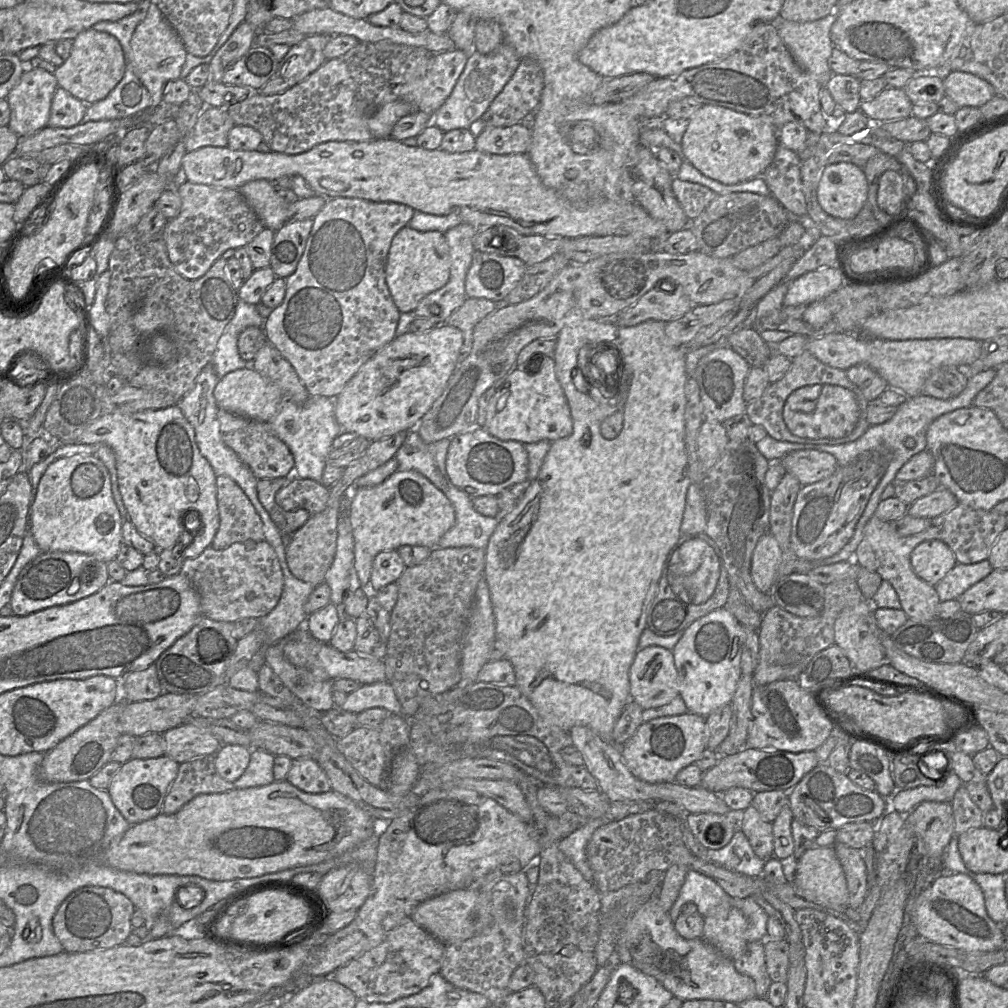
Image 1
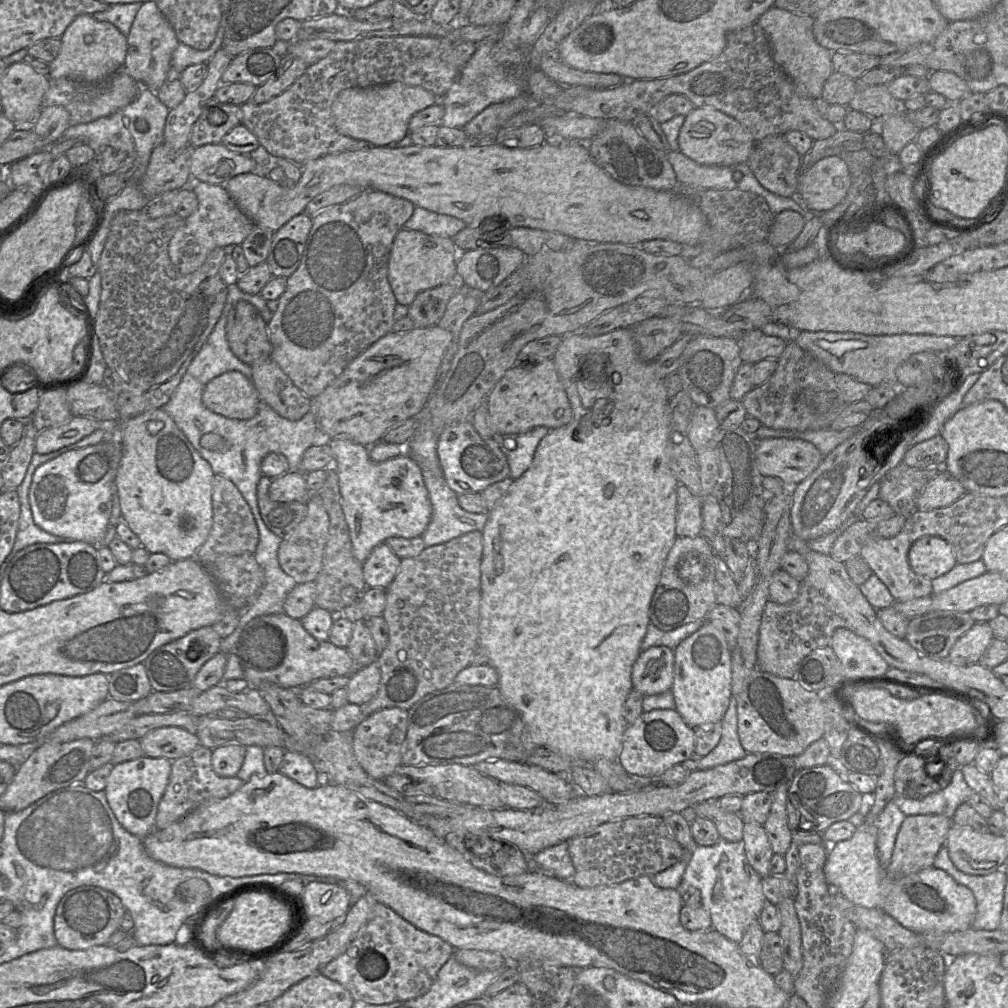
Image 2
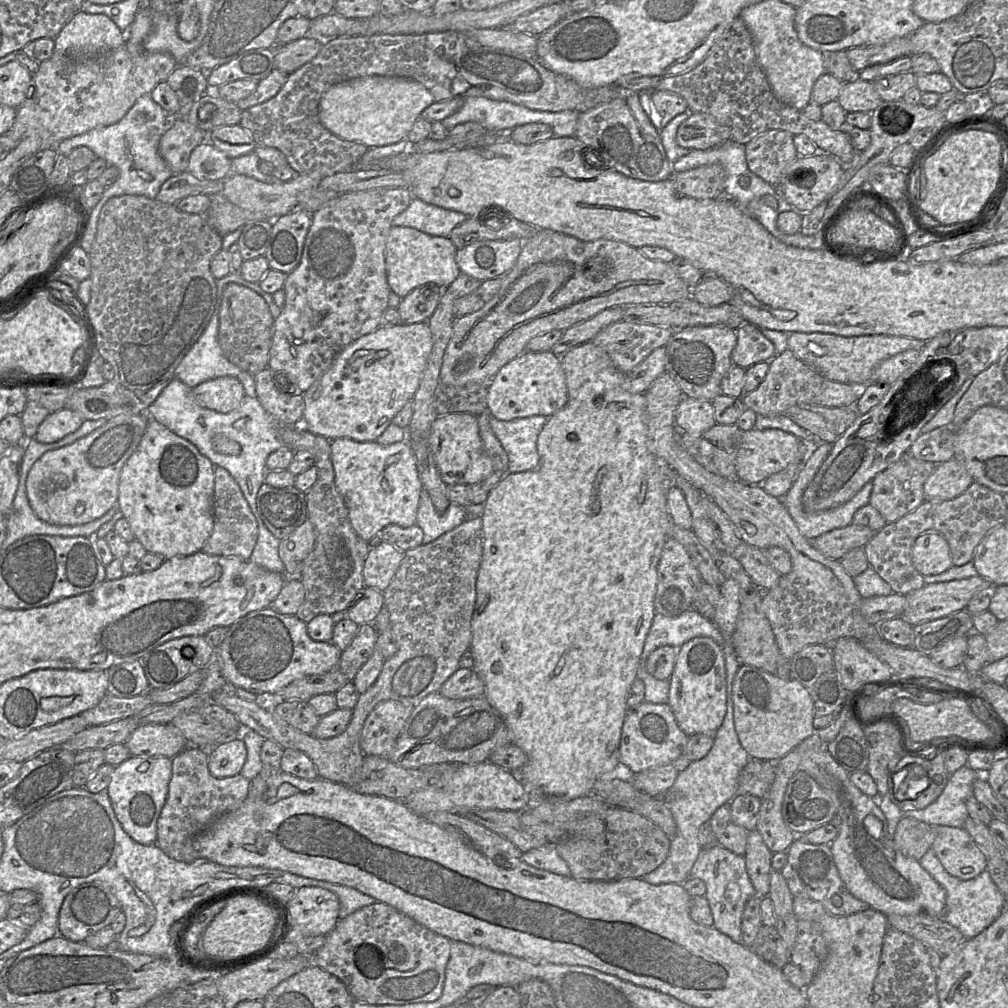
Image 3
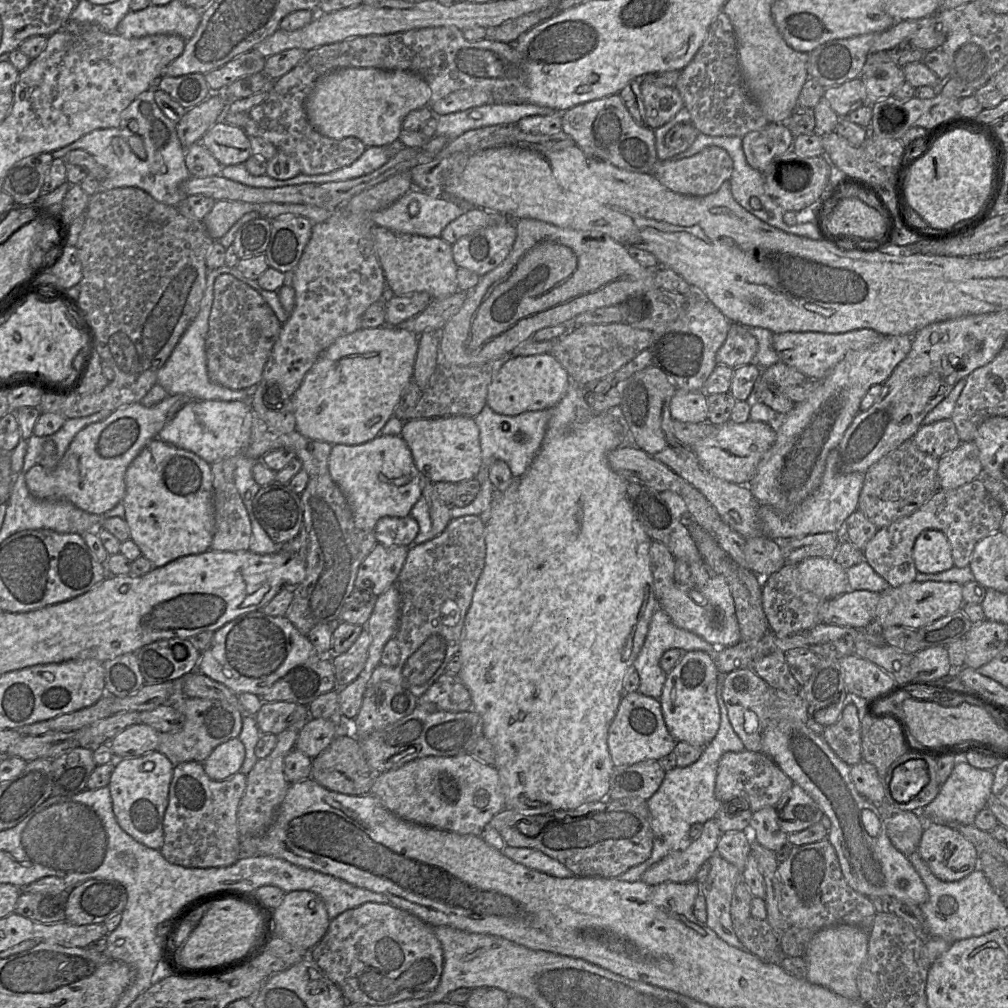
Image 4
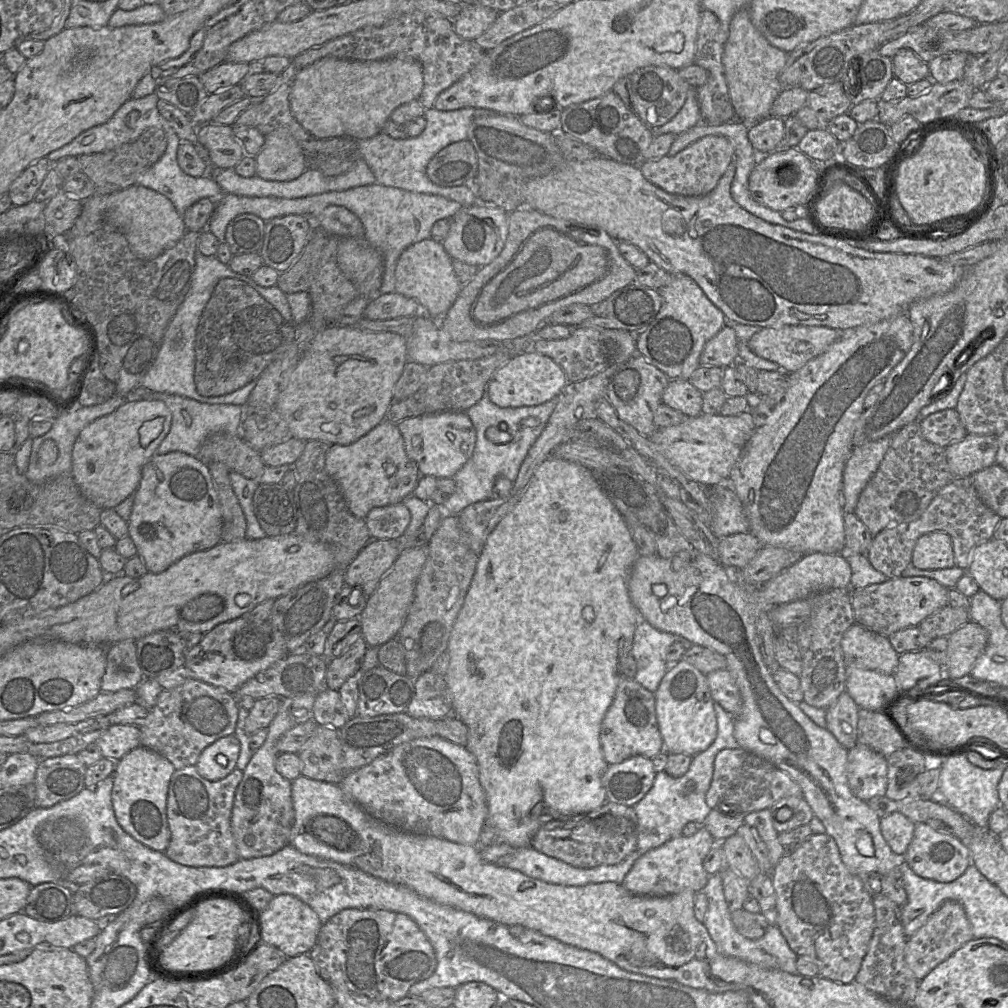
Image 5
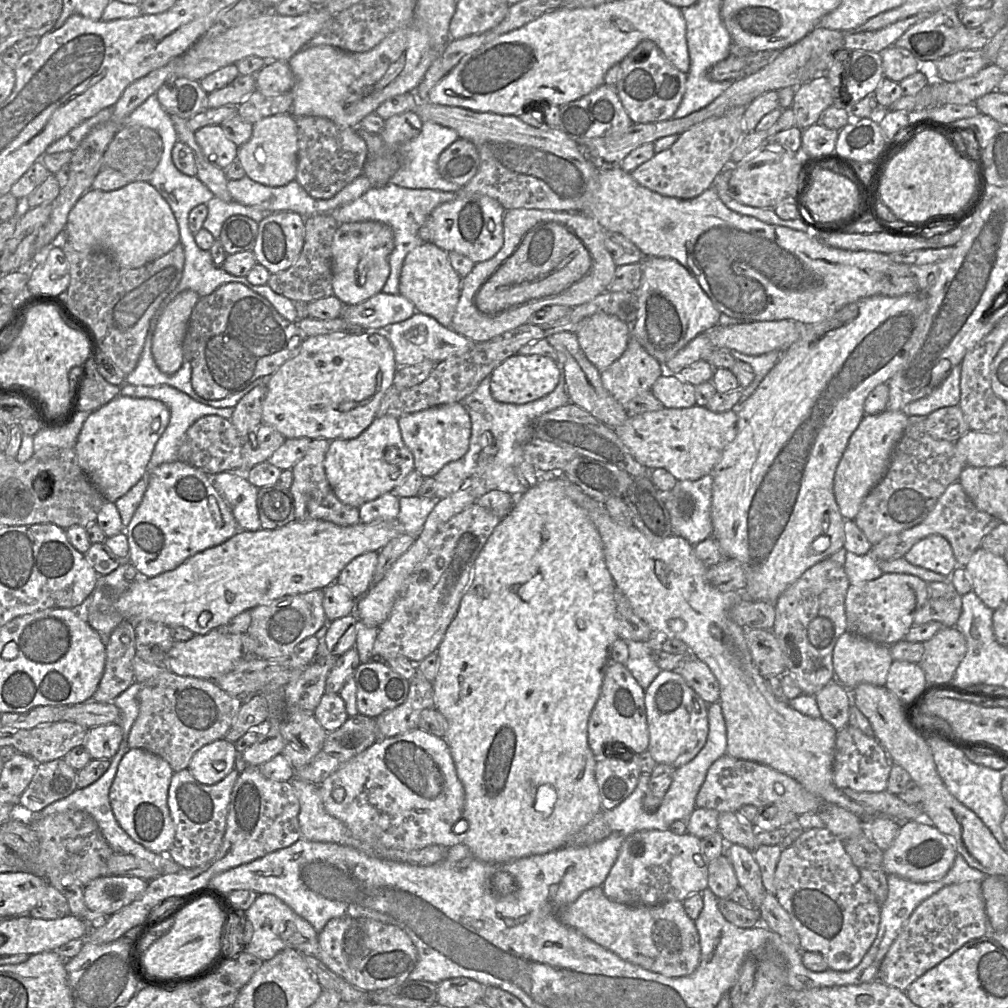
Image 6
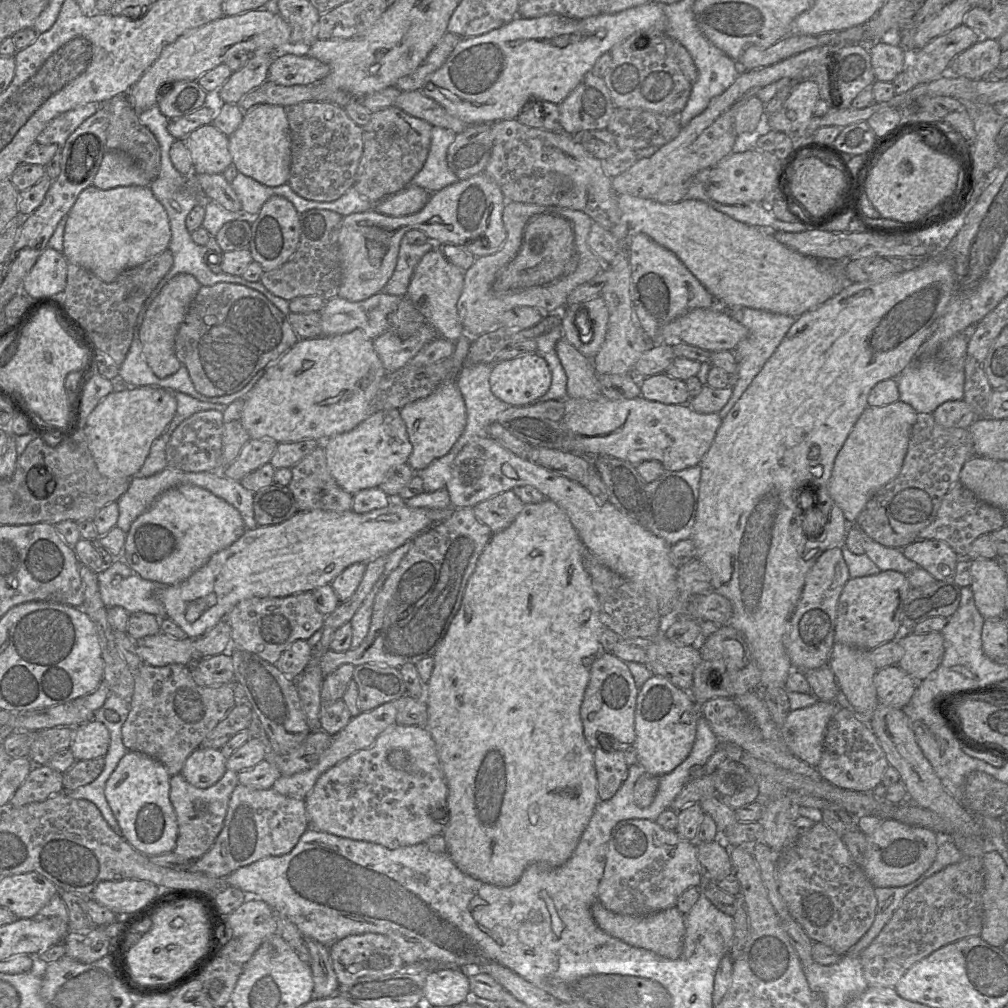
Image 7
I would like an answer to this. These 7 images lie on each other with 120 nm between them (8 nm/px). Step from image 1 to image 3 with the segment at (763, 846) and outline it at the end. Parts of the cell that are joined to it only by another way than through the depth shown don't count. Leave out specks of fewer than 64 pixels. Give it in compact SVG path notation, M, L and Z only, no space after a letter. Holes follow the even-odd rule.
M757 830L750 831L744 857L746 871L757 896L768 896L772 855L773 853L765 845L760 833Z

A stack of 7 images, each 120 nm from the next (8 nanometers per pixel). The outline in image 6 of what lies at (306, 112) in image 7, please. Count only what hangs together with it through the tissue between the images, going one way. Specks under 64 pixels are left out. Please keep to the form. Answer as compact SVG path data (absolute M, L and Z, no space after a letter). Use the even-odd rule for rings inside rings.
M298 116L294 119L298 136L296 180L311 197L316 199L332 198L355 178L363 174L363 167L367 158L367 146L357 133L356 128L343 127L323 117Z

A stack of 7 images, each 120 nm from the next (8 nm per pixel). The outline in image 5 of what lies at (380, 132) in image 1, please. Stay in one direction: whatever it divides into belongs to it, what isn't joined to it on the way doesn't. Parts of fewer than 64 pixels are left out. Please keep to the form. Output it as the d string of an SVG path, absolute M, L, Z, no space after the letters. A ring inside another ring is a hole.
M325 57L303 68L290 89L289 103L292 115L315 138L351 137L368 139L380 132L391 113L400 105L417 100L423 90L423 69L412 59L388 58L382 60L346 60Z

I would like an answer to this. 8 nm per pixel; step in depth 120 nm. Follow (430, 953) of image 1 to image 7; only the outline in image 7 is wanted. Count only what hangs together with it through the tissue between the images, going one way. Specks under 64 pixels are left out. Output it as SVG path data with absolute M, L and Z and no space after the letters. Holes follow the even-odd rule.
M376 933L347 936L329 947L329 955L339 985L349 984L360 977L385 977L404 967L392 940Z

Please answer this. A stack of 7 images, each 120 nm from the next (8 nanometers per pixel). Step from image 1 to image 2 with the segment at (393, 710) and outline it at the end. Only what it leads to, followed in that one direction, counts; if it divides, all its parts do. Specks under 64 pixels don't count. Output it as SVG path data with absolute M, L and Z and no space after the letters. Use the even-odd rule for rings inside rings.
M378 658L367 667L360 668L350 676L347 687L348 703L362 705L370 701L377 693L381 680Z

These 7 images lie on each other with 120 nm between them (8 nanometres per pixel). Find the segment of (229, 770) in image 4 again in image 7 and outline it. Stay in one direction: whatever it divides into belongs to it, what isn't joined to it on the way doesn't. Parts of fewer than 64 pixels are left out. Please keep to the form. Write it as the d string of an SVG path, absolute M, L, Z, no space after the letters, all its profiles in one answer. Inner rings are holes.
M198 747L187 757L180 774L192 786L205 789L224 775L226 759L219 749Z

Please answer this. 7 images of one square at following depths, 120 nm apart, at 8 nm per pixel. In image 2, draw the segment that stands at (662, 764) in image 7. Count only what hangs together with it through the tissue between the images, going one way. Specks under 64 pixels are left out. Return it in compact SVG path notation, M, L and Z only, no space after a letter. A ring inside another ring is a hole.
M707 621L674 650L671 692L675 710L693 729L721 722L731 698L731 650L723 633Z

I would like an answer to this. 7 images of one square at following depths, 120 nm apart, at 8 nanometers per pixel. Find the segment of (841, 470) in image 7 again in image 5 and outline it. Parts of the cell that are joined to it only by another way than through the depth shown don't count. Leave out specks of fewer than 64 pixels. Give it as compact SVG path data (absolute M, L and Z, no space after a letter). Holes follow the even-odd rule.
M886 436L862 446L853 447L842 477L842 508L854 512L858 498L879 467L892 436Z

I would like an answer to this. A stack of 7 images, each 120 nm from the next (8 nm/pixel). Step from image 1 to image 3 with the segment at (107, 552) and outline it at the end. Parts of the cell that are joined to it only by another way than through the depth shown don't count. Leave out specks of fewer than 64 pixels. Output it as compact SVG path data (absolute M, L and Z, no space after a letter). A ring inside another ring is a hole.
M147 414L118 415L74 443L44 453L26 480L28 501L37 517L54 525L76 526L102 517L117 505L122 468L138 447L149 419Z

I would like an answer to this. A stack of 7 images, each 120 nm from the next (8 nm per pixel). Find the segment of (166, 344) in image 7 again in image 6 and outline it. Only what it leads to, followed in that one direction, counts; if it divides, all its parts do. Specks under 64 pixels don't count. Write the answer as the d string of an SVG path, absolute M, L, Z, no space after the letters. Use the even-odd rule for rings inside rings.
M185 290L178 294L163 309L159 308L159 314L152 337L152 356L158 369L167 375L176 373L184 362L183 341L186 335L191 312L199 300L199 295L193 290Z

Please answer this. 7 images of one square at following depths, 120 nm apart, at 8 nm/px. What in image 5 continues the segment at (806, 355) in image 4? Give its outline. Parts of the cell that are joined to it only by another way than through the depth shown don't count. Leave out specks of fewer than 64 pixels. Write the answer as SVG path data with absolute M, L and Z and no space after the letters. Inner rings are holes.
M785 325L780 328L761 328L754 334L748 346L757 356L777 363L786 373L792 373L802 368L808 361L819 356L843 335L843 329L833 329L818 326Z

